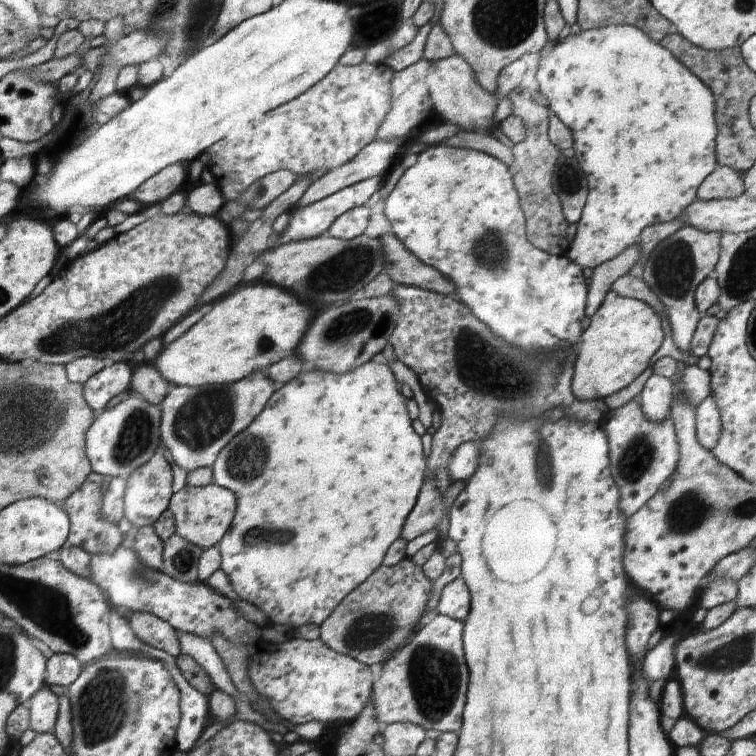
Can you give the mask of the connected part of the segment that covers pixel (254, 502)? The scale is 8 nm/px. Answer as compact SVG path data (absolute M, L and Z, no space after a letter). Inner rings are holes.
M373 359L351 372L341 374L314 369L308 373L301 373L276 389L260 415L222 448L212 466L212 483L234 492L237 508L229 532L226 532L217 545L221 555L221 568L230 578L237 597L254 604L255 608L260 606L260 612L268 618L270 624L294 629L308 624L320 627L334 608L382 565L387 550L401 537L401 531L417 504L427 476L427 458L423 443L421 437L413 430L413 421L406 411L405 400L408 396L411 397L411 394L397 383L390 367L378 364Z

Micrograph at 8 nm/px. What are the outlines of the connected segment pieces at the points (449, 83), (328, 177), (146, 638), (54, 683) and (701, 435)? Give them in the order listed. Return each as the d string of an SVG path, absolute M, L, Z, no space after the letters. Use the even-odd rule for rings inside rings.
M454 53L449 58L444 58L442 60L432 61L433 69L432 73L428 74L426 78L426 83L428 86L428 91L431 97L431 102L433 103L433 108L438 111L440 115L444 117L447 123L461 127L464 131L485 131L489 126L495 126L491 118L495 115L497 104L500 100L496 95L490 95L486 93L476 81L475 73L472 68L463 60L458 54Z
M404 140L376 141L362 148L358 155L342 167L326 172L322 178L314 180L300 198L297 208L319 202L341 189L385 174L399 154Z
M134 611L129 622L135 636L138 636L144 644L168 652L174 657L180 654L178 631L165 620L147 612Z
M67 653L51 654L49 661L49 677L47 686L65 691L82 673L84 666L74 657Z
M712 394L697 406L696 419L698 443L711 452L718 445L723 428L721 413Z

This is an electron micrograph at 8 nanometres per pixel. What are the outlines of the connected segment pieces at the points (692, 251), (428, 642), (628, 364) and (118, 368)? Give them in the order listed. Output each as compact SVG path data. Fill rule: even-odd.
M686 224L658 244L640 268L640 275L665 307L672 340L684 354L691 354L691 341L701 320L696 309L695 291L702 279L714 275L721 254L719 243L722 236L720 232L705 232Z
M437 615L426 626L420 626L409 642L392 654L373 683L371 697L375 716L382 725L409 723L424 731L460 734L470 674L462 638L461 621Z
M612 290L608 292L591 320L590 327L583 330L573 365L571 390L579 401L603 400L626 388L648 368L650 359L658 352L665 339L661 318L647 303L631 297L620 297Z
M113 363L85 383L85 401L92 410L105 410L112 398L130 388L131 381L130 366L126 363Z

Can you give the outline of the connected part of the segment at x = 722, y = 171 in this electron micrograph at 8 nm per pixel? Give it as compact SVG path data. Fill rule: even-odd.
M718 165L706 176L703 184L697 191L697 198L708 201L717 199L730 199L741 196L745 192L742 176L735 169Z

